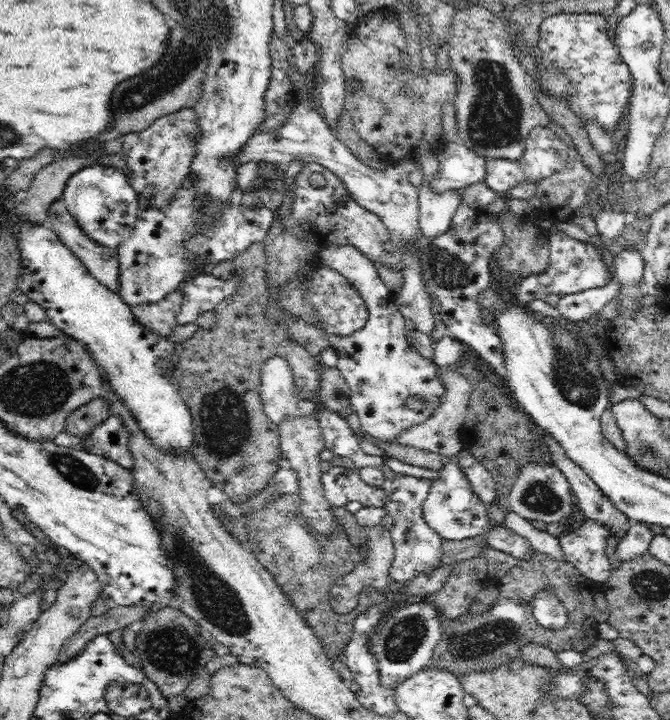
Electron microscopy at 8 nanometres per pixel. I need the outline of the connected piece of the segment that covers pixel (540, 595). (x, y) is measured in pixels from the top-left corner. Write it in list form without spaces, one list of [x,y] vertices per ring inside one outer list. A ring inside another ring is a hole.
[[[540,589],[530,601],[532,616],[545,629],[562,630],[567,624],[568,611],[550,589]]]

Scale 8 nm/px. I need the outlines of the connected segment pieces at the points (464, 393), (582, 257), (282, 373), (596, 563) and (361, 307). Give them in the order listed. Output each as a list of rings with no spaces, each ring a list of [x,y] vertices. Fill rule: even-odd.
[[[437,365],[437,373],[440,382],[443,382],[445,391],[439,398],[437,407],[431,415],[420,424],[405,428],[395,438],[395,442],[404,446],[411,446],[416,450],[424,450],[440,454],[444,458],[454,458],[458,452],[462,452],[462,439],[458,434],[461,425],[466,418],[468,400],[472,396],[472,383],[464,377],[459,370],[454,371],[453,367]]]
[[[556,222],[550,227],[550,260],[548,266],[539,273],[524,277],[512,290],[516,303],[530,305],[534,300],[544,299],[548,294],[576,294],[588,288],[605,286],[612,279],[612,265],[604,262],[593,240],[581,242],[556,231]]]
[[[277,354],[270,357],[268,360],[264,361],[260,373],[260,398],[263,404],[264,412],[272,422],[275,422],[277,425],[279,425],[286,415],[315,417],[315,414],[321,407],[316,395],[313,395],[312,398],[301,398],[301,396],[297,396],[293,372],[288,366],[285,358],[282,358]]]
[[[586,518],[579,527],[559,536],[564,560],[572,563],[586,578],[606,582],[612,574],[612,562],[606,555],[606,540],[611,536],[608,527]]]
[[[322,264],[313,270],[308,294],[324,331],[348,336],[366,326],[368,309],[366,309],[364,300],[362,300],[356,287],[332,267]]]

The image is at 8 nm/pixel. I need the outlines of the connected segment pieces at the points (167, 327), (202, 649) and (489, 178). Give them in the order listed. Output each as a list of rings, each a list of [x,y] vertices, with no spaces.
[[[181,288],[167,294],[160,302],[131,306],[136,320],[144,327],[167,336],[177,326],[177,316],[180,312],[183,296]]]
[[[175,605],[146,613],[137,626],[135,641],[135,654],[140,659],[143,672],[158,686],[166,699],[183,694],[191,681],[206,671],[207,663],[217,654],[212,647],[208,647],[204,630]]]
[[[535,126],[530,130],[524,142],[525,151],[520,160],[485,159],[485,184],[489,188],[492,188],[495,192],[508,193],[510,188],[514,188],[520,182],[529,182],[535,185],[538,180],[553,178],[556,172],[560,172],[566,166],[568,147],[548,127]]]

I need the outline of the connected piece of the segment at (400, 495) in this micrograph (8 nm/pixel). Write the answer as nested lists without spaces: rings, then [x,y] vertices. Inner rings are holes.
[[[398,473],[392,478],[385,478],[381,486],[385,492],[384,507],[393,518],[393,527],[390,531],[395,557],[389,575],[403,586],[406,580],[413,579],[420,572],[429,572],[442,564],[443,538],[427,525],[423,517],[422,505],[432,483],[432,479]]]

